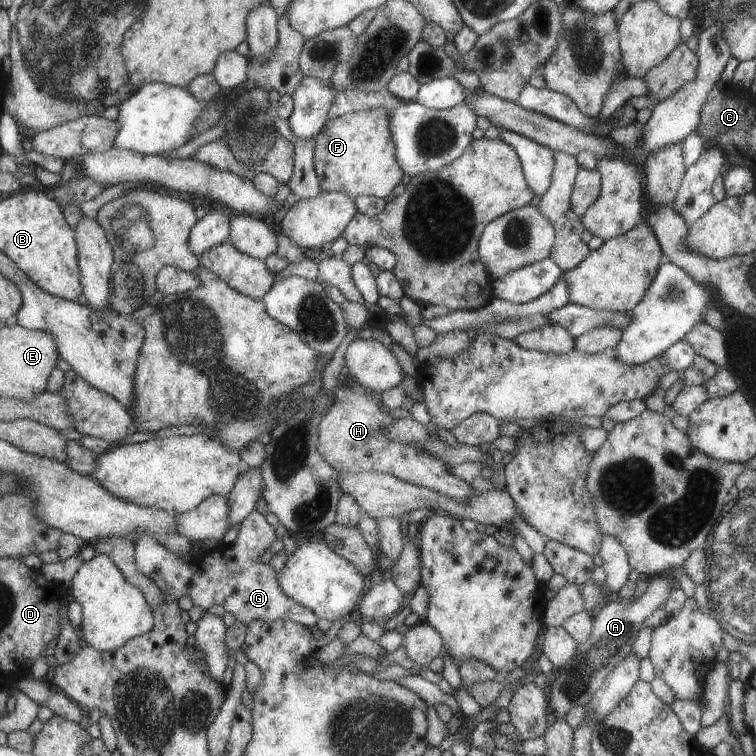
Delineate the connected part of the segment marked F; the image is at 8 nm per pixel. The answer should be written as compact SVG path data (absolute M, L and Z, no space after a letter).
M368 108L344 114L334 120L329 119L315 139L314 170L318 176L321 191L342 192L352 198L368 195L386 199L388 194L398 186L398 182L404 178L403 168L400 168L399 162L396 160L391 126L388 124L388 116L386 116L384 108Z

